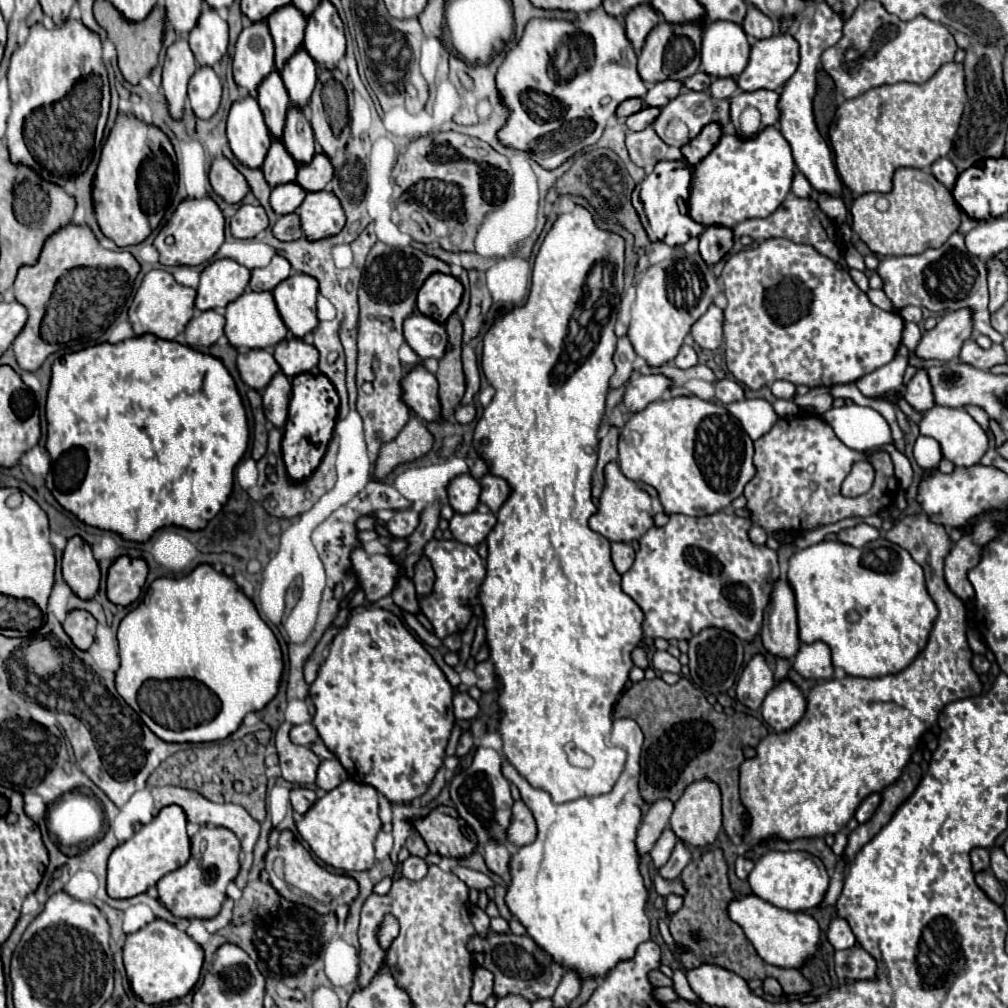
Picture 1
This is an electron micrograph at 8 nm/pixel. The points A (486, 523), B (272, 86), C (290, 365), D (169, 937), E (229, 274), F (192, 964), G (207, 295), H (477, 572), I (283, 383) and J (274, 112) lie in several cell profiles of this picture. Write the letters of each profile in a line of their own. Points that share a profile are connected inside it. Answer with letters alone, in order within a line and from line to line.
A
B J
C
D F
E G
H
I

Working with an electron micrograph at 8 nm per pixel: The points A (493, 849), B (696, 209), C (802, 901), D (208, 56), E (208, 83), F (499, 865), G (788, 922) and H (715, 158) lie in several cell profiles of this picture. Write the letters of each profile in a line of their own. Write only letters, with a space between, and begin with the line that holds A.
A F
B H
C
D
E
G

